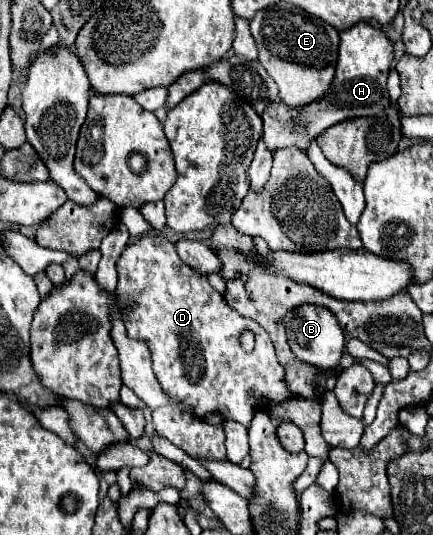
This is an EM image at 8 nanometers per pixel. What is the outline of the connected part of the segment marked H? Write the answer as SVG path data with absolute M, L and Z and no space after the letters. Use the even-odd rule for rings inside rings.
M360 22L358 26L340 32L336 74L334 74L334 82L330 84L330 90L320 98L320 102L310 102L310 106L298 106L298 110L286 106L284 102L272 102L270 106L266 106L266 110L262 112L262 122L264 122L262 140L266 148L272 154L274 150L286 146L306 152L310 142L326 128L350 118L374 116L382 112L390 104L388 90L386 90L386 76L392 66L392 58L394 58L392 44L382 30L376 30L370 24Z

